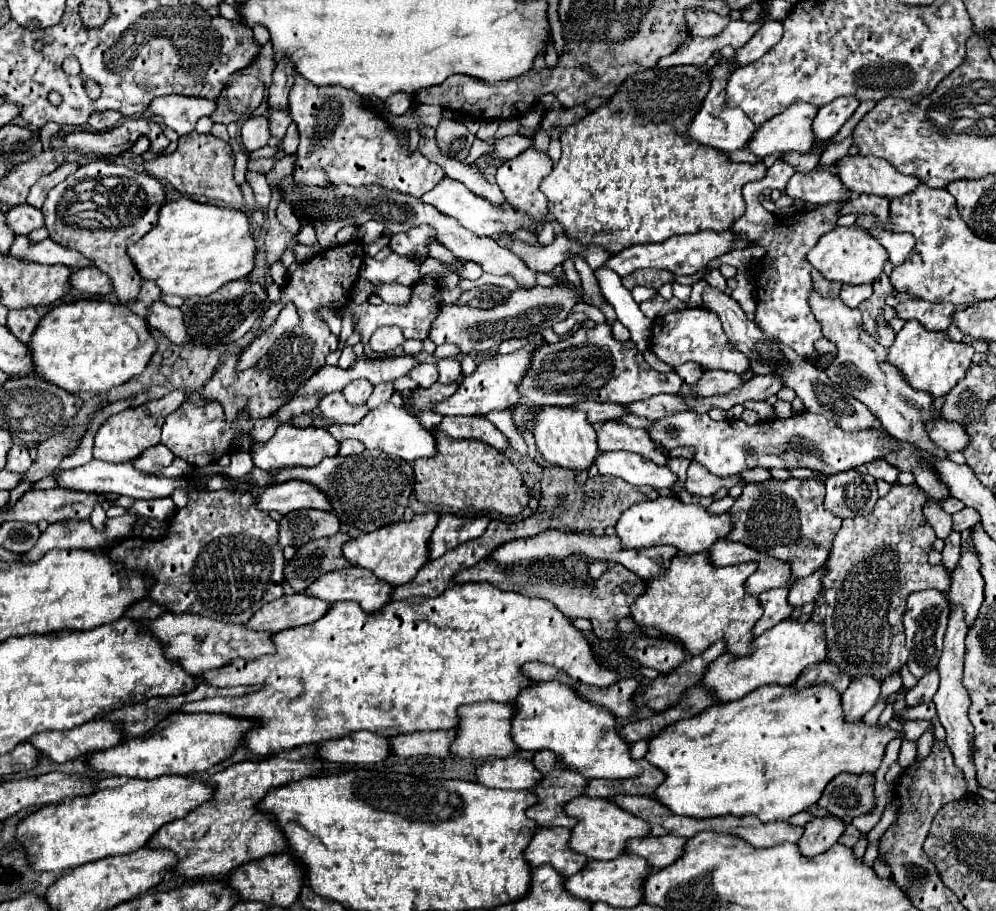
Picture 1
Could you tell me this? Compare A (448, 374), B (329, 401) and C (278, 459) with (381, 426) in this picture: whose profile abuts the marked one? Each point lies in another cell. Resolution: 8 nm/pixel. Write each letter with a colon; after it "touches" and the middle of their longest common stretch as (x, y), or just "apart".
A: apart
B: touches (351, 423)
C: touches (333, 435)

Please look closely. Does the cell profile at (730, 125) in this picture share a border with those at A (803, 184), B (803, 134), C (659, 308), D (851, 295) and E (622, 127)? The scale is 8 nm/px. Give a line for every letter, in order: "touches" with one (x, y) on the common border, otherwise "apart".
A: apart
B: touches (751, 138)
C: apart
D: apart
E: touches (693, 118)

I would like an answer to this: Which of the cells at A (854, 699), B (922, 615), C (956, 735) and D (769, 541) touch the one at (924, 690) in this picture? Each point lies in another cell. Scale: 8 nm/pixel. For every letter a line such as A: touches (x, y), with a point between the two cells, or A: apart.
A: apart
B: touches (927, 672)
C: touches (938, 684)
D: apart

